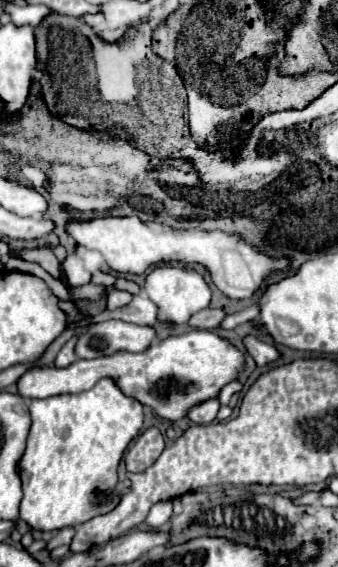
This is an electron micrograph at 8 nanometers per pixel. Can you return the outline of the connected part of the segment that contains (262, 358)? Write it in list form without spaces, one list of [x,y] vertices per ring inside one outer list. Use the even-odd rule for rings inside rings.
[[[248,336],[248,338],[244,340],[244,344],[246,344],[248,354],[256,360],[258,366],[266,366],[266,364],[276,362],[276,360],[280,358],[280,352],[278,352],[274,346],[260,342],[256,336]]]

